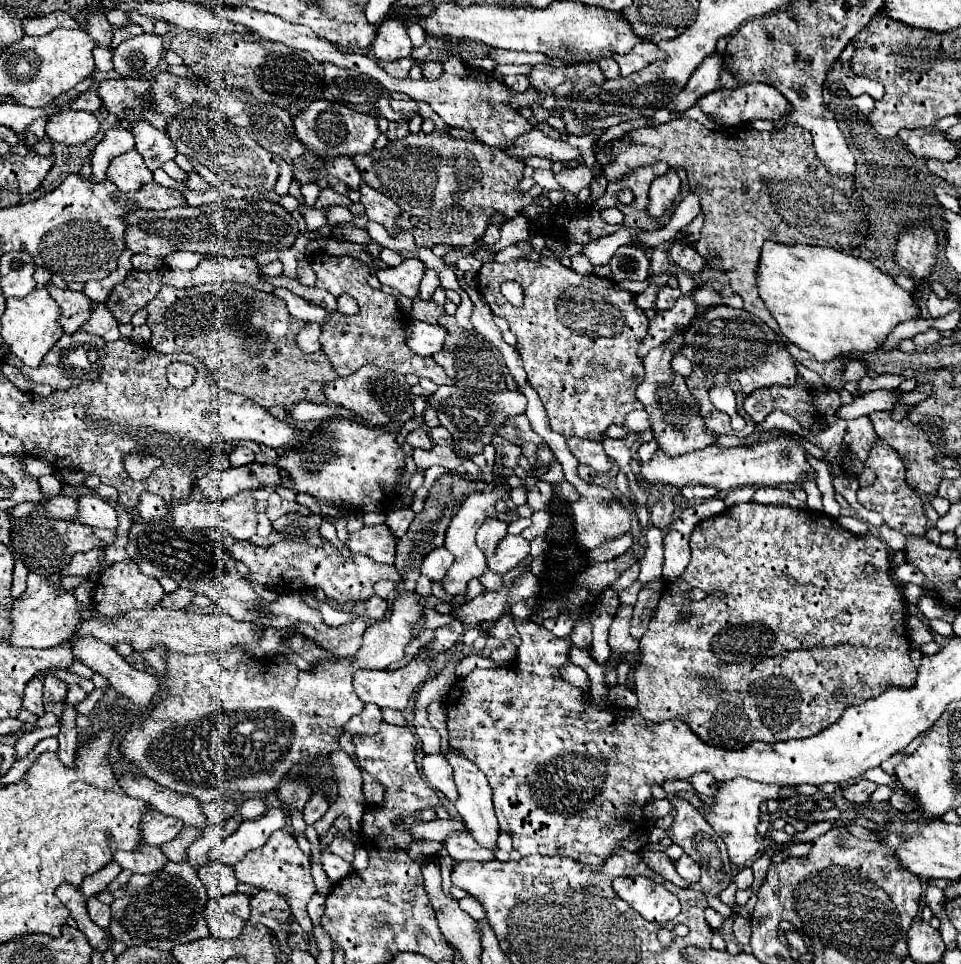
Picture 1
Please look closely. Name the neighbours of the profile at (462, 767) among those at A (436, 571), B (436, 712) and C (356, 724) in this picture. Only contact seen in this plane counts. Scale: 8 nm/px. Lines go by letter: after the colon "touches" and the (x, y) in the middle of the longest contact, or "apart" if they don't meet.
A: apart
B: touches (444, 750)
C: apart

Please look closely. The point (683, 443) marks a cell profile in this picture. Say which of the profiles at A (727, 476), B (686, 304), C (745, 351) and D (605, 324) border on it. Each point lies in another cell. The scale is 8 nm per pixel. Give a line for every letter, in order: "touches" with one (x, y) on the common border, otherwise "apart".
A: touches (684, 453)
B: touches (664, 344)
C: touches (698, 408)
D: touches (640, 384)

